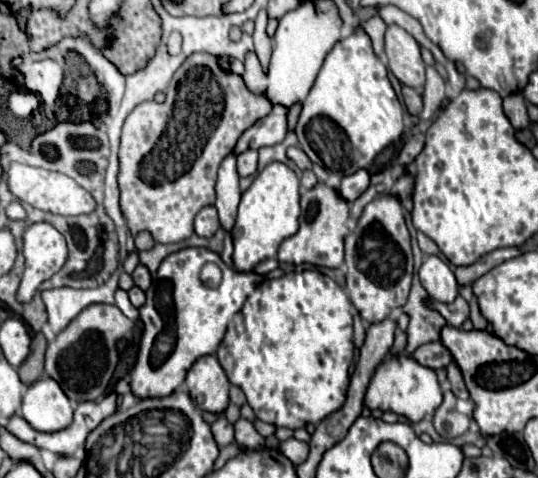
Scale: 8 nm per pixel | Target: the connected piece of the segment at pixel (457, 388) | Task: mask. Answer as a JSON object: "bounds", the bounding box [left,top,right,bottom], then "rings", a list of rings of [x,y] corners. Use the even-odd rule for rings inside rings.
{"bounds":[447,363,469,399],"rings":[[[455,363],[447,365],[447,377],[449,377],[449,383],[451,383],[451,391],[459,399],[469,399],[469,393],[467,393],[465,381],[463,381],[463,373],[461,373],[461,369]]]}

